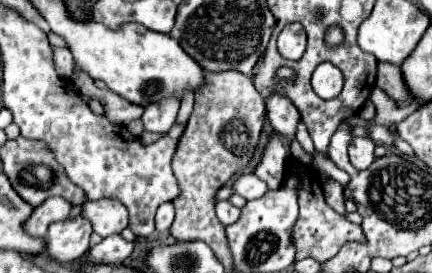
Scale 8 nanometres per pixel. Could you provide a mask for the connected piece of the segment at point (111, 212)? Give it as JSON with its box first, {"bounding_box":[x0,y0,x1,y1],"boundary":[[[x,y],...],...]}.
{"bounding_box":[82,200,128,238],"boundary":[[[86,200],[82,206],[82,214],[90,218],[94,232],[102,238],[120,234],[128,228],[128,210],[118,200]]]}

